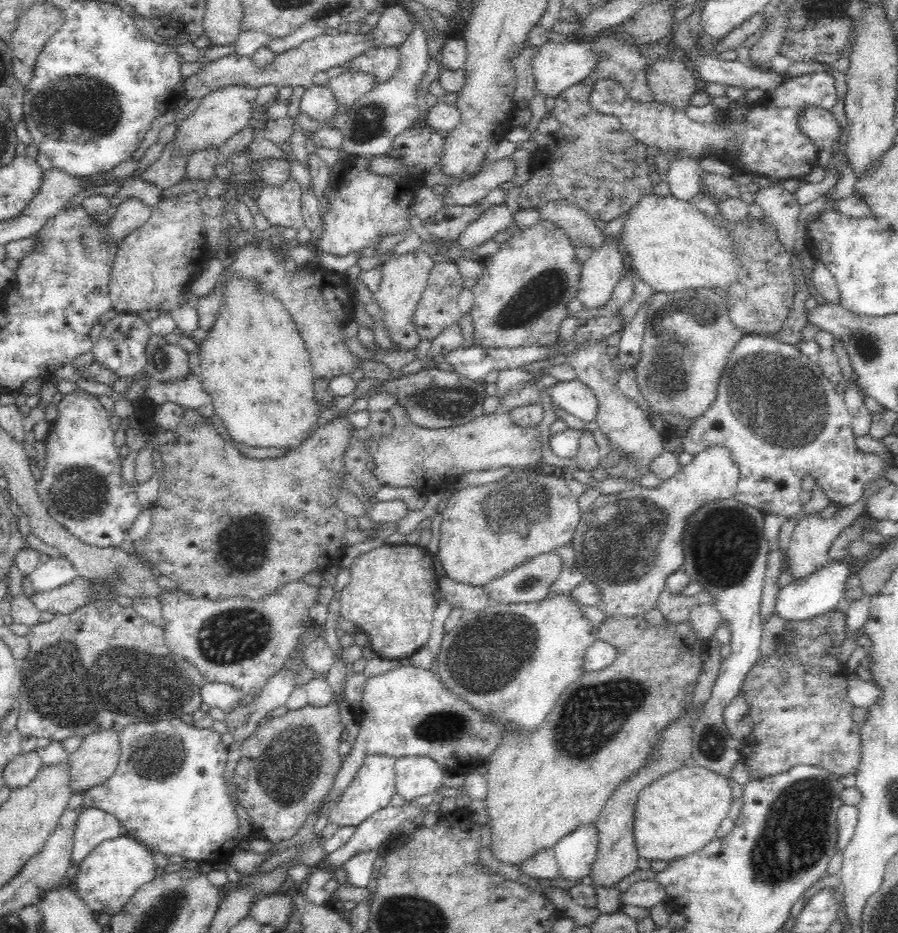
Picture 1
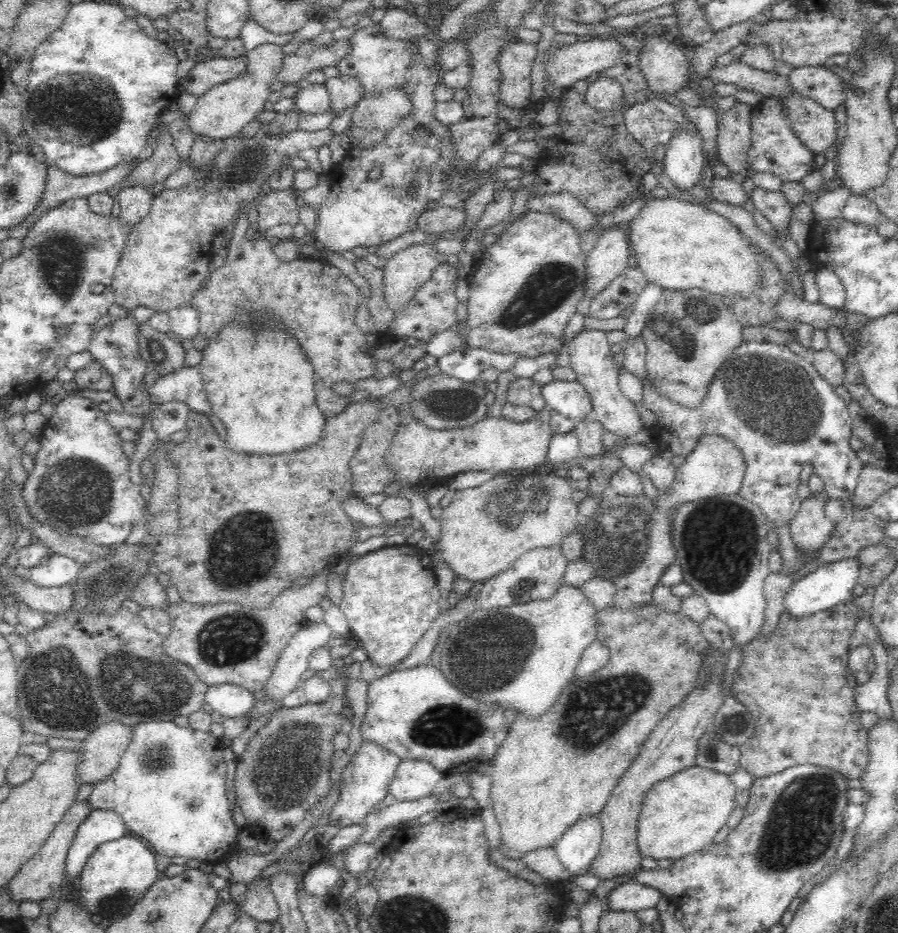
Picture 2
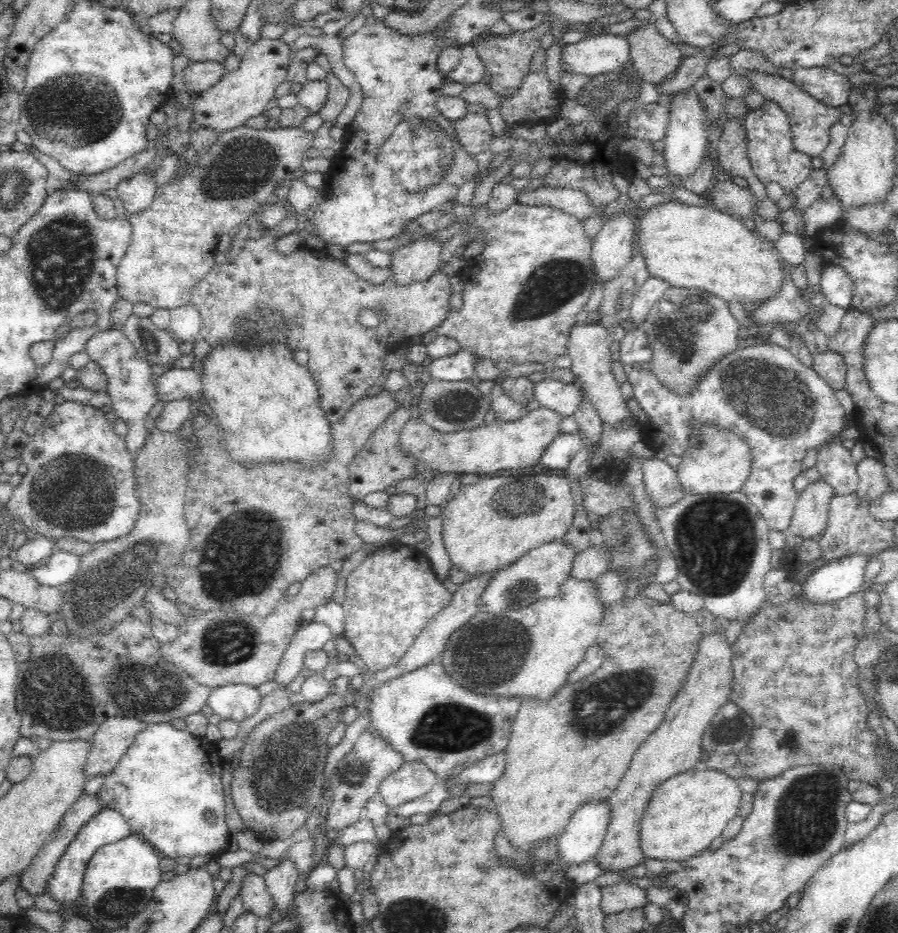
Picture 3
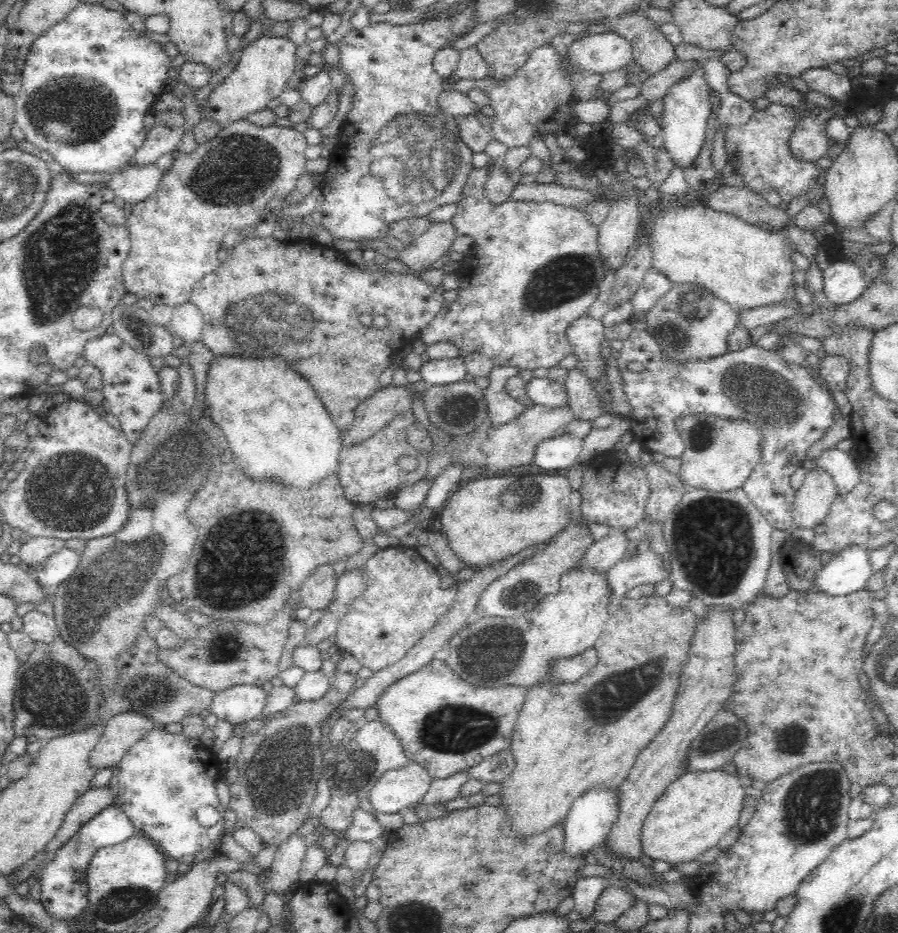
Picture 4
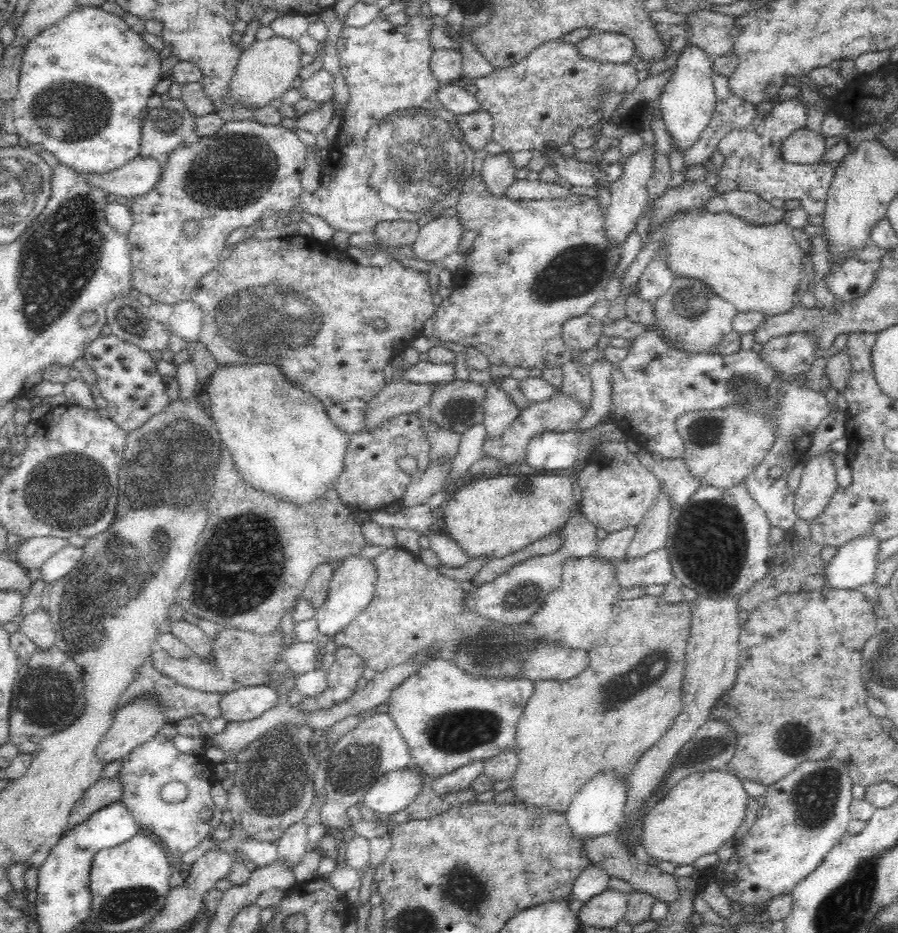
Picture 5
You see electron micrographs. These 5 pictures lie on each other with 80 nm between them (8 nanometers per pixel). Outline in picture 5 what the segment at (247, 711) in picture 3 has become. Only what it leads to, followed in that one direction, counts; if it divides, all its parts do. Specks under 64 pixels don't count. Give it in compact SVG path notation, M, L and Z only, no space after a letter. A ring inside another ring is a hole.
M269 684L240 687L223 693L219 700L221 716L238 722L252 720L263 712L274 708L279 702L275 687Z

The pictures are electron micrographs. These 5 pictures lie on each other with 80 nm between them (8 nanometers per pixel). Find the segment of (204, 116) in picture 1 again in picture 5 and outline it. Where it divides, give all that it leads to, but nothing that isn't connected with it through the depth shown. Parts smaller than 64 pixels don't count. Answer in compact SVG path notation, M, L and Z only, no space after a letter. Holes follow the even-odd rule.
M274 35L268 39L257 38L246 50L241 52L236 72L229 84L229 96L233 102L241 102L248 108L260 108L270 104L271 100L280 99L283 92L294 87L294 83L299 79L299 72L302 70L300 57L302 51L295 40Z

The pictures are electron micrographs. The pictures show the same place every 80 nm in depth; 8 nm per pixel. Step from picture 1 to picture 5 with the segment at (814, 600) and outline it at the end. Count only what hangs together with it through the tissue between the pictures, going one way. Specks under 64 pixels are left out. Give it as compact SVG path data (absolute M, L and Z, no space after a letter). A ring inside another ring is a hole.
M864 534L864 536L856 536L852 540L848 540L838 547L838 552L827 564L825 576L828 586L834 588L850 588L857 589L860 584L871 582L878 566L879 551L881 550L880 540L874 534Z

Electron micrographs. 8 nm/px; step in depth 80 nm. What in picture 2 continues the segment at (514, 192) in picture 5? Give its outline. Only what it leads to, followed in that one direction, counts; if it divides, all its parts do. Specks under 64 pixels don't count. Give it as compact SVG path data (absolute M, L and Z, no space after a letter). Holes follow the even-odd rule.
M554 192L554 194L532 194L526 201L527 210L549 212L561 216L574 223L580 235L585 234L592 226L596 226L598 218L586 208L579 198L569 192Z

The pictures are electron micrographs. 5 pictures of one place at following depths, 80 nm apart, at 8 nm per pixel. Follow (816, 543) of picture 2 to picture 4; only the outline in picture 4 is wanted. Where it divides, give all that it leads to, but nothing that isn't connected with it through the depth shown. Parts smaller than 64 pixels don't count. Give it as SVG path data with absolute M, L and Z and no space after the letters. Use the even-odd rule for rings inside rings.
M816 466L809 470L803 480L802 485L795 491L794 502L792 504L792 514L796 527L814 528L822 524L826 518L832 502L836 498L837 486L835 485L832 475L824 467Z

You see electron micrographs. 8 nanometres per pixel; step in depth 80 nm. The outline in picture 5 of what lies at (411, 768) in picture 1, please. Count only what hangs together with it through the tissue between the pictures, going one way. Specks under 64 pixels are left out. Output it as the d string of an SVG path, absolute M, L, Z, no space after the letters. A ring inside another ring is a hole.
M390 771L376 778L361 804L374 813L395 814L415 800L422 786L423 778L412 771Z

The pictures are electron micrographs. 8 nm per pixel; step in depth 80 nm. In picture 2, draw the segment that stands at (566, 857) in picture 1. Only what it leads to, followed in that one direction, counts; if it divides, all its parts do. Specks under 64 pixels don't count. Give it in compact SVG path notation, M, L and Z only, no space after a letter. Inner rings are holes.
M587 815L576 820L553 846L564 868L572 874L588 869L598 854L603 836L602 817Z

